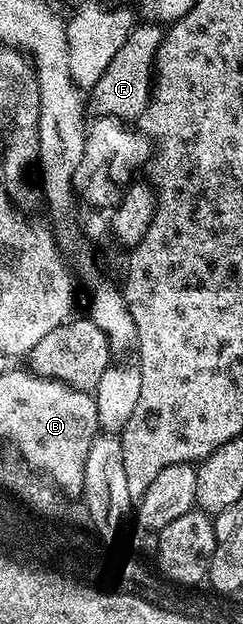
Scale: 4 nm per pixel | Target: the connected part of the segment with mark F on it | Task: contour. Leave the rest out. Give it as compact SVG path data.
M157 24L145 25L149 26L134 25L123 48L119 48L119 52L115 52L115 60L111 60L111 64L107 64L107 72L103 72L103 76L99 76L99 80L88 91L87 106L92 113L94 110L97 118L133 120L148 104L151 87L155 81L157 50L161 46L163 30Z

